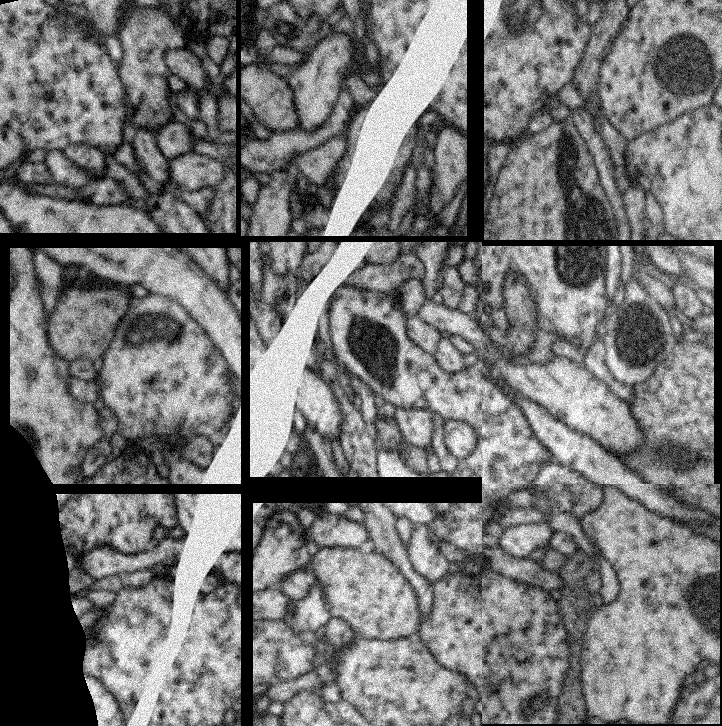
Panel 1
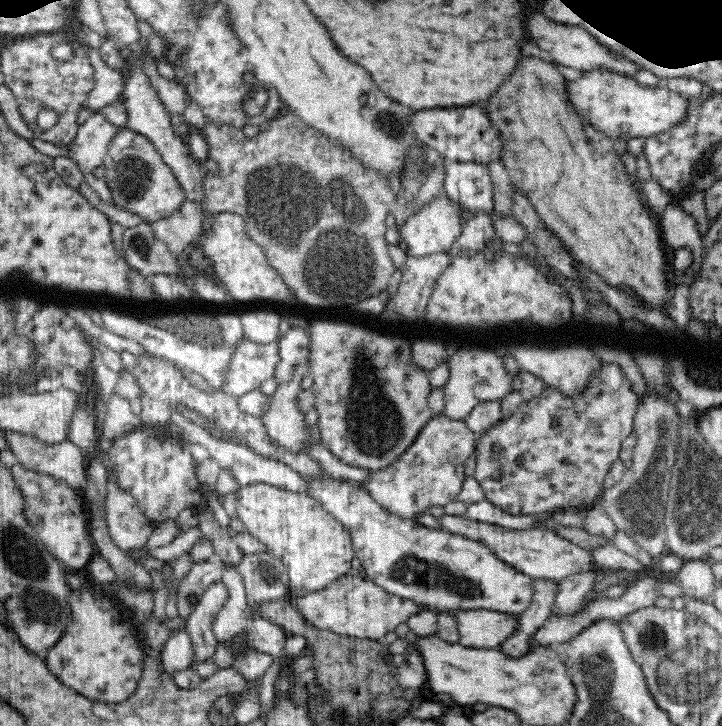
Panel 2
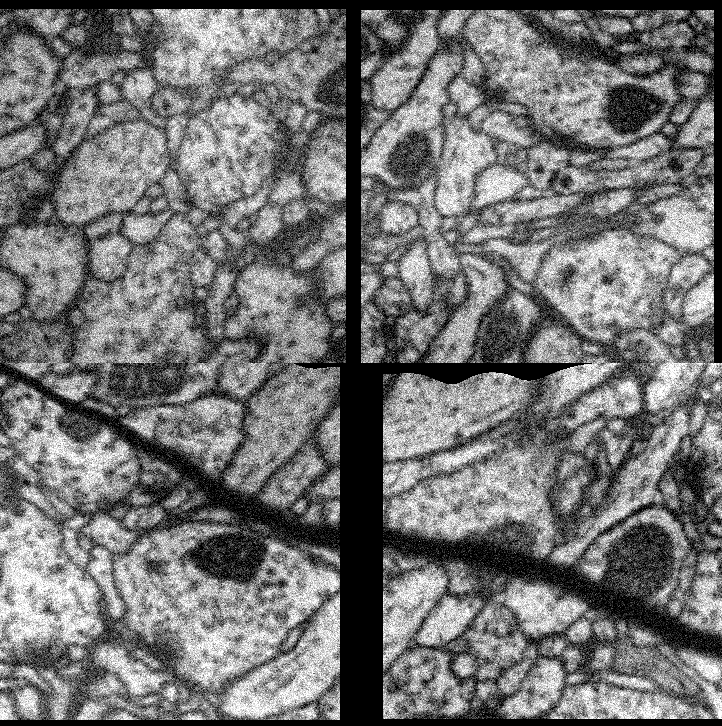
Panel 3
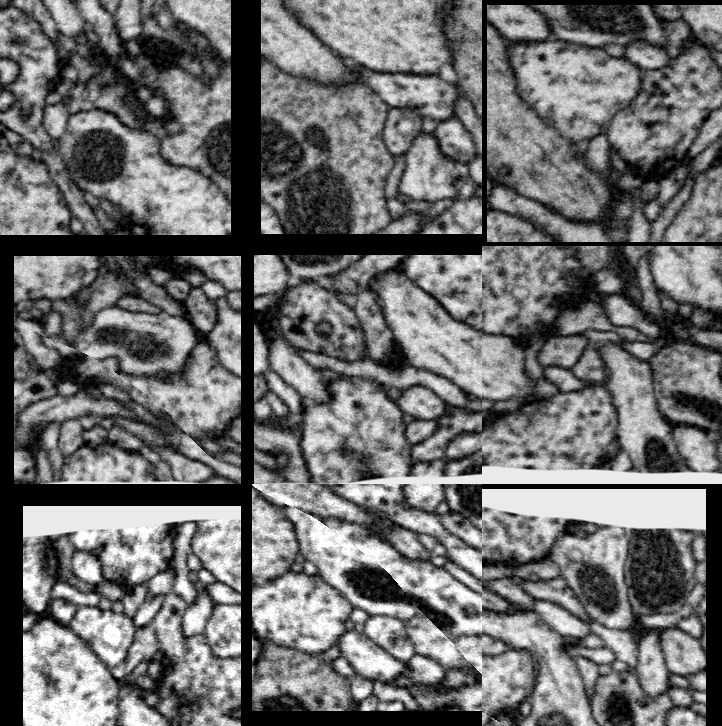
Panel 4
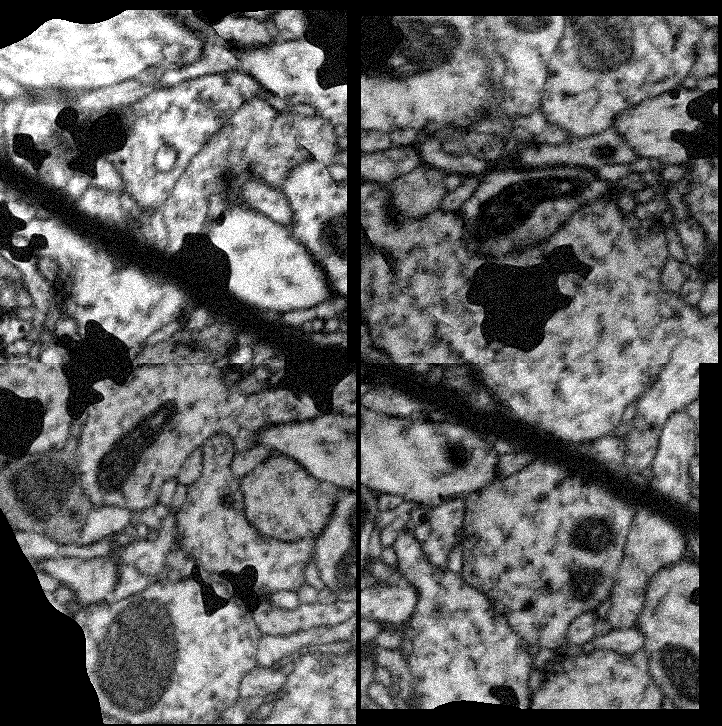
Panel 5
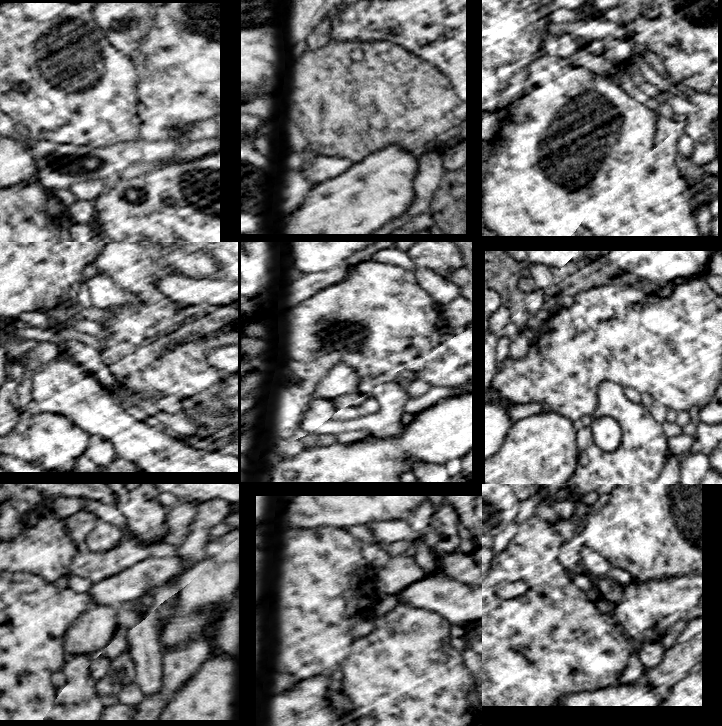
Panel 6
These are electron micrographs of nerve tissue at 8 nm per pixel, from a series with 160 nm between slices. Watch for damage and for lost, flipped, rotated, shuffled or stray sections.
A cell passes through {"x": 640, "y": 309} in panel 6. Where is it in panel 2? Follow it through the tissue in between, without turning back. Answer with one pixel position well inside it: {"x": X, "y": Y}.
{"x": 249, "y": 364}

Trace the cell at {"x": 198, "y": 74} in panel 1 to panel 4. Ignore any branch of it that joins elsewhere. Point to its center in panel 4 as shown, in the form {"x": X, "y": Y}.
{"x": 660, "y": 571}

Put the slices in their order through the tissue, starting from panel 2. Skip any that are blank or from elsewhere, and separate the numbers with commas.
2, 4, 3, 1, 6, 5

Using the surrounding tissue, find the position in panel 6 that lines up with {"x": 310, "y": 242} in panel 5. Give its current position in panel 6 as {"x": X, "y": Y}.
{"x": 336, "y": 178}

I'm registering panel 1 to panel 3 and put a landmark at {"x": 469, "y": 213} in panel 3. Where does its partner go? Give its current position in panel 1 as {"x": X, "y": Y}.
{"x": 186, "y": 194}

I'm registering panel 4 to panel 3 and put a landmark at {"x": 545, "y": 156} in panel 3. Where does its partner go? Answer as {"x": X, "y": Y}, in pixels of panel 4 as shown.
{"x": 522, "y": 568}

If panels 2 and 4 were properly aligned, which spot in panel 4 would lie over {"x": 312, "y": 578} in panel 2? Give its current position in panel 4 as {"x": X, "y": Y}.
{"x": 270, "y": 574}

